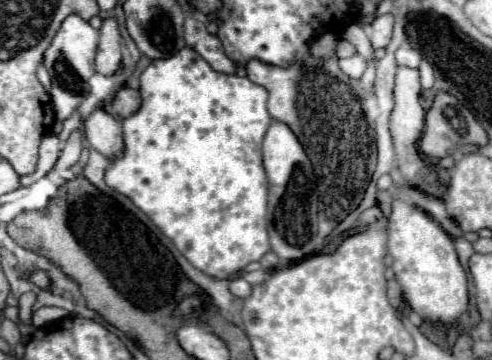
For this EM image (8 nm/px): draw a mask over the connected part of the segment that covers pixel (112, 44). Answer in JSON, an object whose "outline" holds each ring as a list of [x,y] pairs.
{"outline":[[[104,19],[100,27],[100,43],[96,53],[96,71],[114,75],[122,63],[122,37],[116,19]]]}

